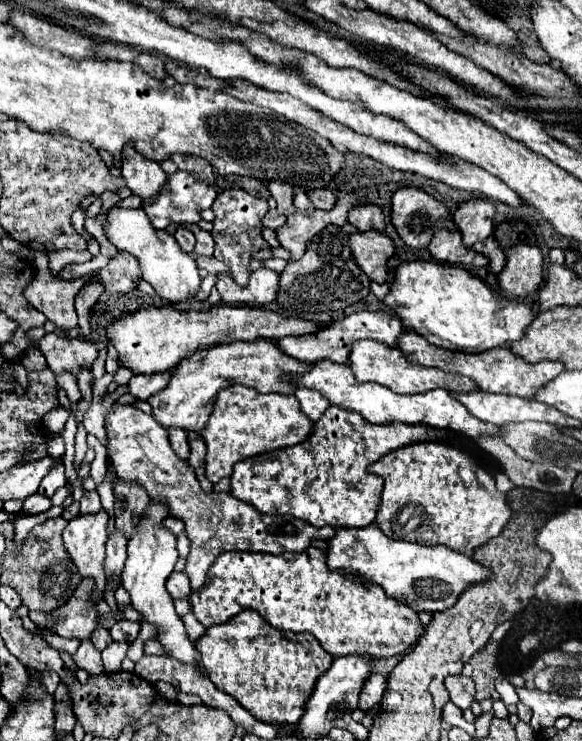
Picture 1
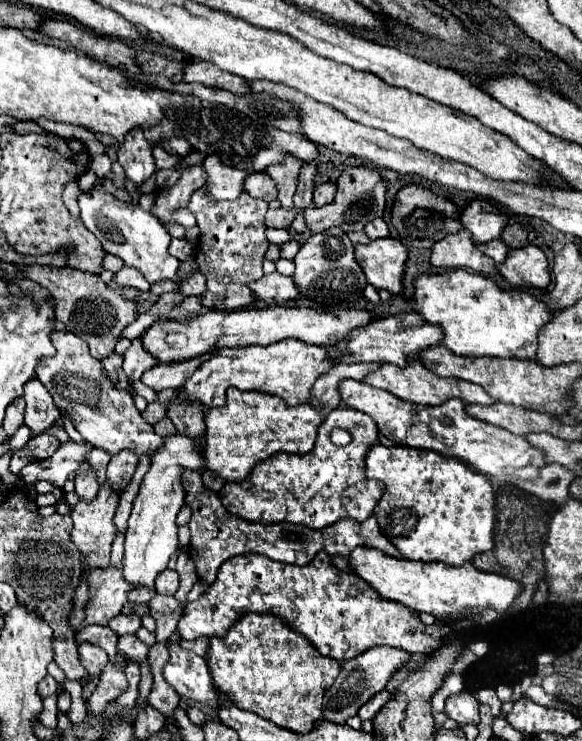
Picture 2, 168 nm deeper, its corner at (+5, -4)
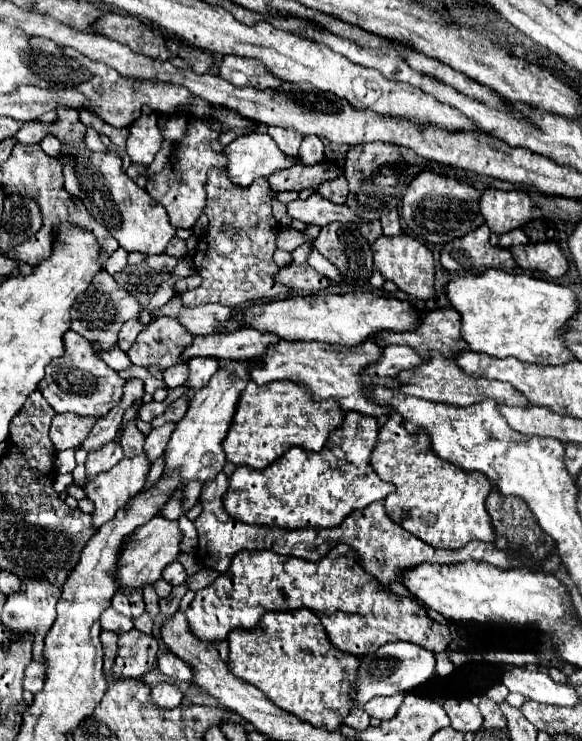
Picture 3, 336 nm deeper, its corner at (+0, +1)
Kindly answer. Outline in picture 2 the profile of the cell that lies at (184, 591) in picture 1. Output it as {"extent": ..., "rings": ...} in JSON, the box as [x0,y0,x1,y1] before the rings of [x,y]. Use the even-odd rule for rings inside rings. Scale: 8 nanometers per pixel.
{"extent":[155,569,179,595],"rings":[[[171,569],[163,571],[163,573],[157,577],[155,587],[157,587],[157,593],[161,593],[161,595],[175,595],[175,591],[177,591],[177,587],[179,587],[179,577],[177,577],[177,573],[171,571]]]}

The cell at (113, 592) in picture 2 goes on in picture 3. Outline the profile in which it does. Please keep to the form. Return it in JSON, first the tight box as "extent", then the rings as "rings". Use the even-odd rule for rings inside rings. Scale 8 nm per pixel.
{"extent":[118,514,182,588],"rings":[[[156,514],[148,524],[140,526],[118,558],[120,588],[142,588],[148,582],[156,582],[162,576],[164,566],[174,562],[176,556],[180,554],[180,542],[182,530],[178,526],[178,520],[170,522],[168,518],[162,518],[162,514]]]}

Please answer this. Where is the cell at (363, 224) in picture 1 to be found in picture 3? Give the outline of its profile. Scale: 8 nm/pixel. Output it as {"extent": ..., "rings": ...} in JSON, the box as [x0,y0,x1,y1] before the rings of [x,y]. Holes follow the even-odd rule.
{"extent":[380,210,402,236],"rings":[[[390,210],[388,214],[384,214],[380,218],[382,222],[382,230],[386,236],[400,236],[402,234],[402,226],[400,226],[400,216],[396,210]]]}

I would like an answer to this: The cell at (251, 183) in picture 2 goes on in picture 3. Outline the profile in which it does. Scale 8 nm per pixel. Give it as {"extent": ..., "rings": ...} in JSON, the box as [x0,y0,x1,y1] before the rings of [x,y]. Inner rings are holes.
{"extent":[268,162,340,192],"rings":[[[322,162],[318,166],[302,166],[302,164],[294,164],[288,170],[280,170],[276,174],[272,174],[268,178],[272,192],[284,192],[284,190],[304,190],[304,188],[316,188],[322,182],[334,180],[338,178],[340,168],[336,164],[328,164]]]}

